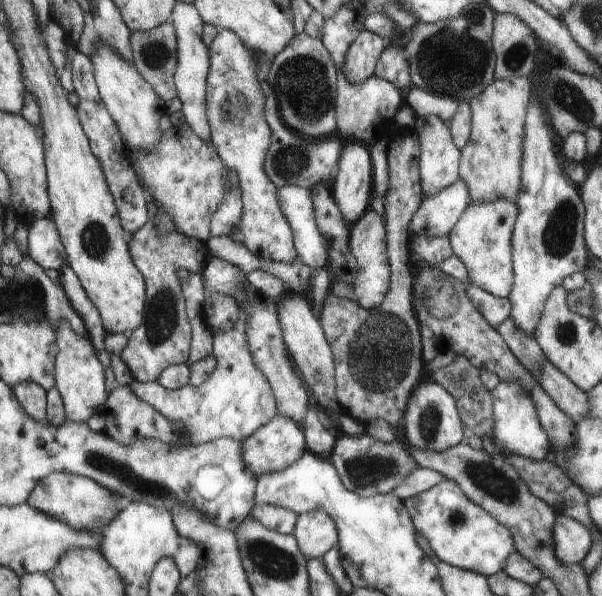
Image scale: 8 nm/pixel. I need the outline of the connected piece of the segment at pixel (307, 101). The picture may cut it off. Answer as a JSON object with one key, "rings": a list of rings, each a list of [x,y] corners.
{"rings":[[[297,33],[289,45],[285,45],[273,59],[271,59],[271,69],[267,73],[267,85],[273,89],[273,97],[277,99],[279,105],[279,117],[285,121],[285,125],[289,129],[293,129],[297,135],[307,137],[307,139],[327,139],[329,135],[337,135],[337,121],[335,121],[335,95],[337,89],[331,87],[329,83],[329,71],[337,69],[337,63],[333,61],[333,57],[329,55],[329,51],[325,49],[321,39],[311,39],[305,33]]]}

